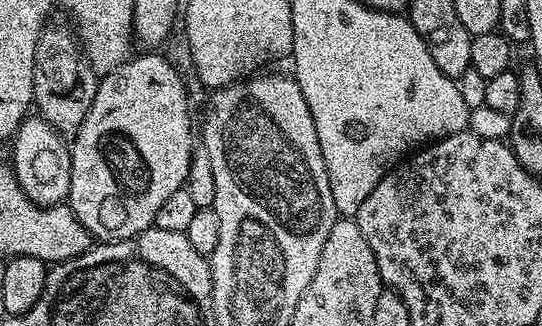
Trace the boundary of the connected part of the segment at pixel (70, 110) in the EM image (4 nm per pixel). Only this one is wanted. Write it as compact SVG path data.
M68 22L65 23L57 23L54 27L53 24L46 26L37 42L33 66L32 106L36 114L46 119L55 130L66 137L72 137L83 125L83 117L87 117L91 101L95 101L99 75L89 64L74 28Z

